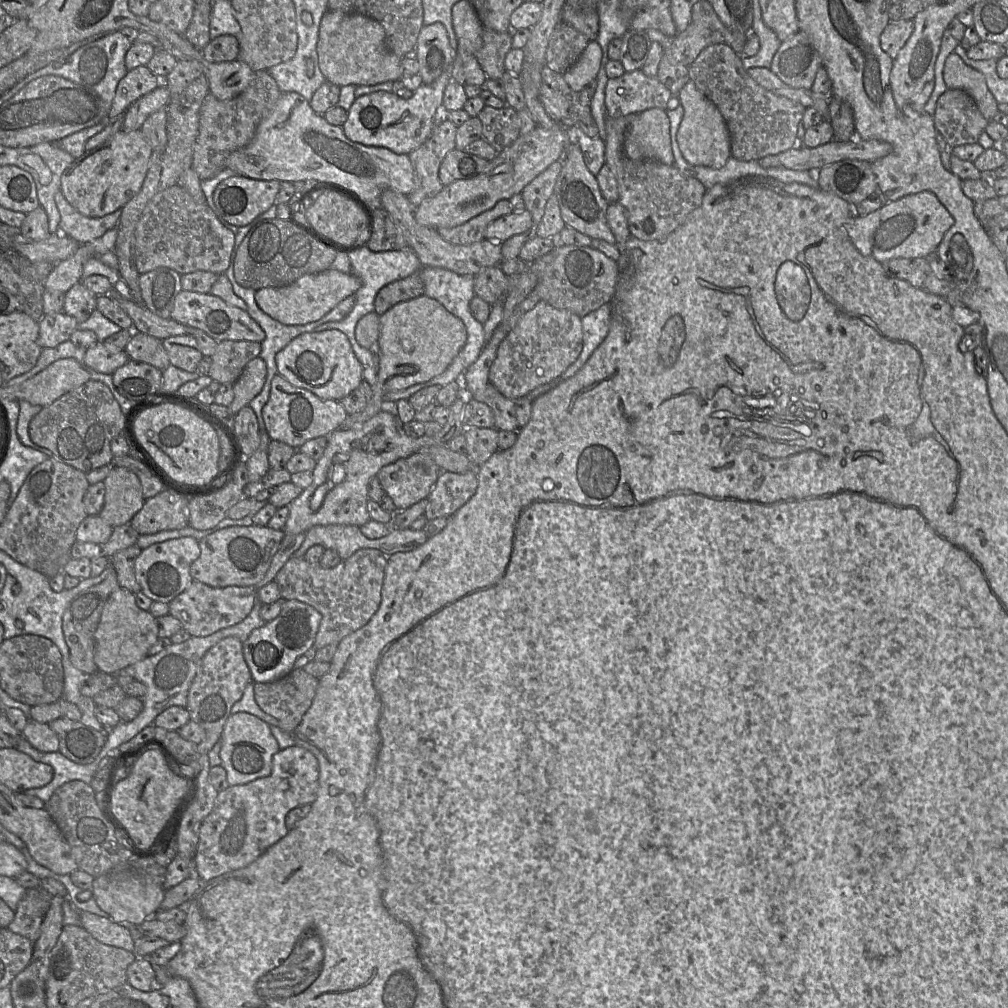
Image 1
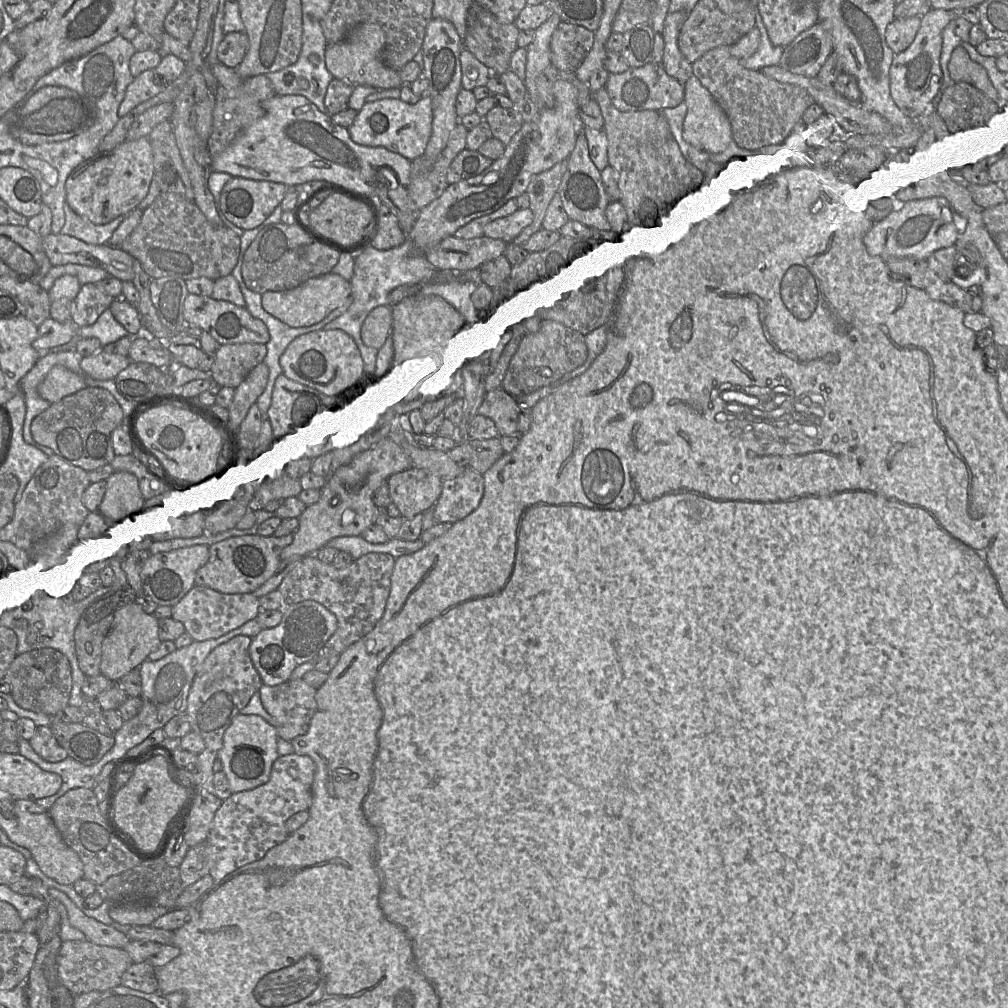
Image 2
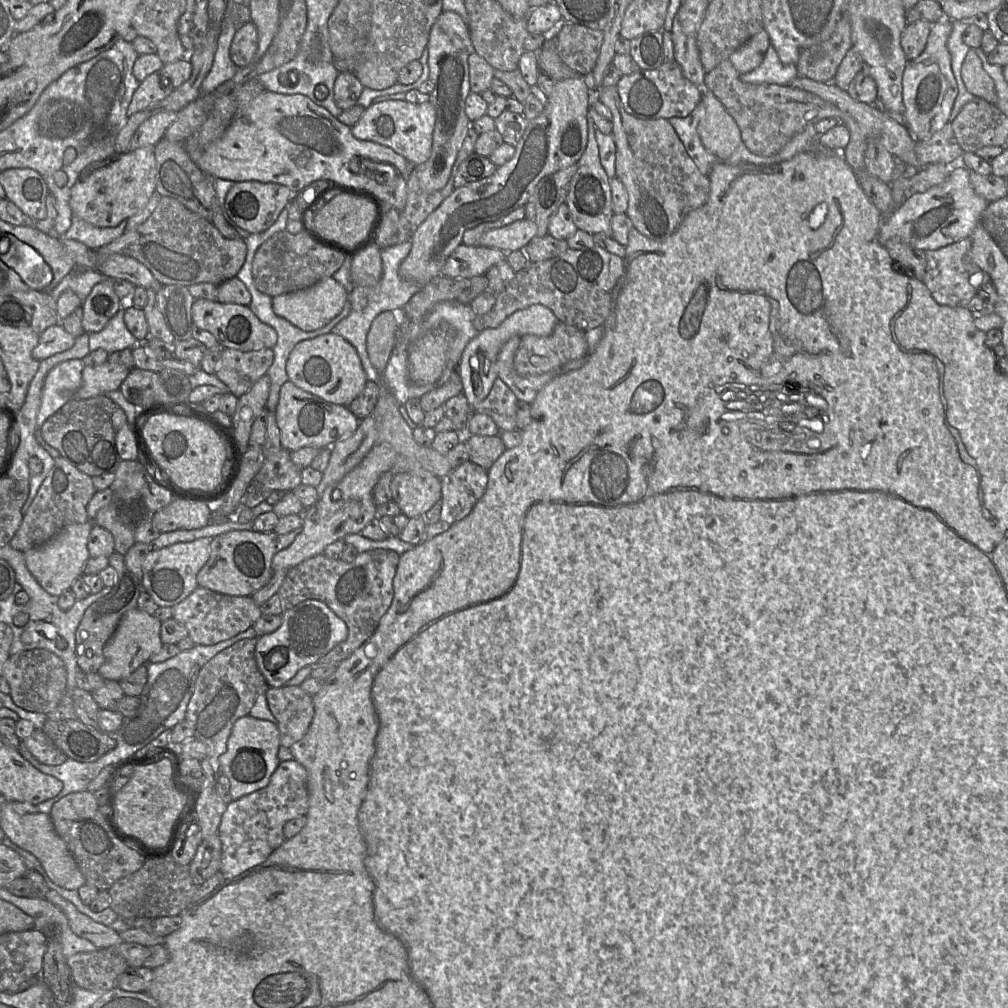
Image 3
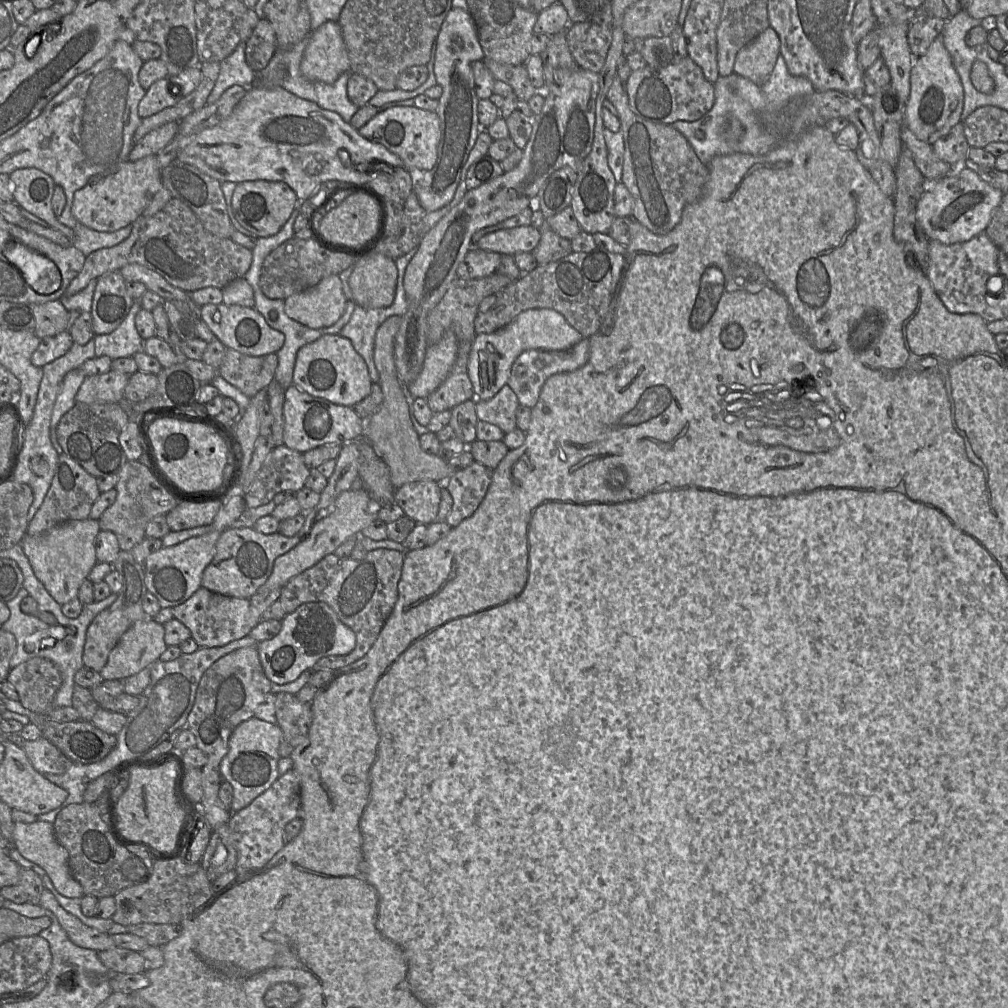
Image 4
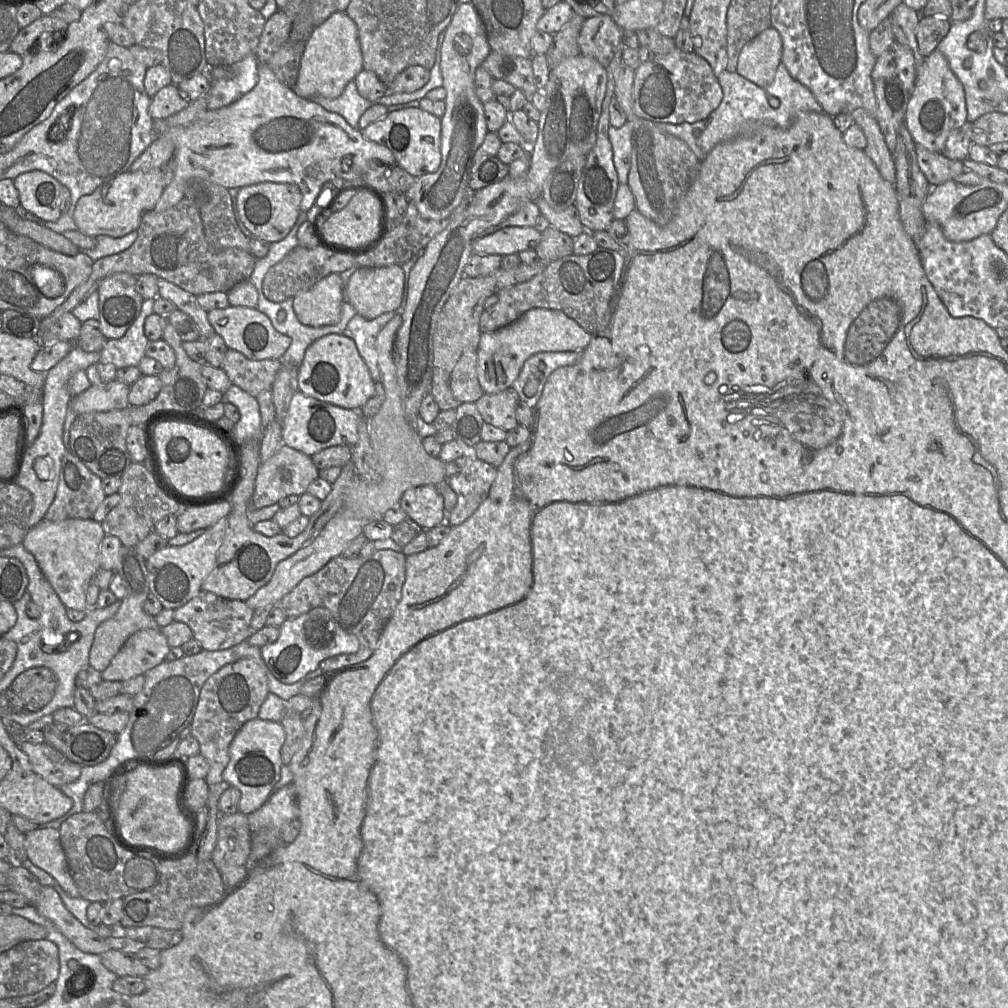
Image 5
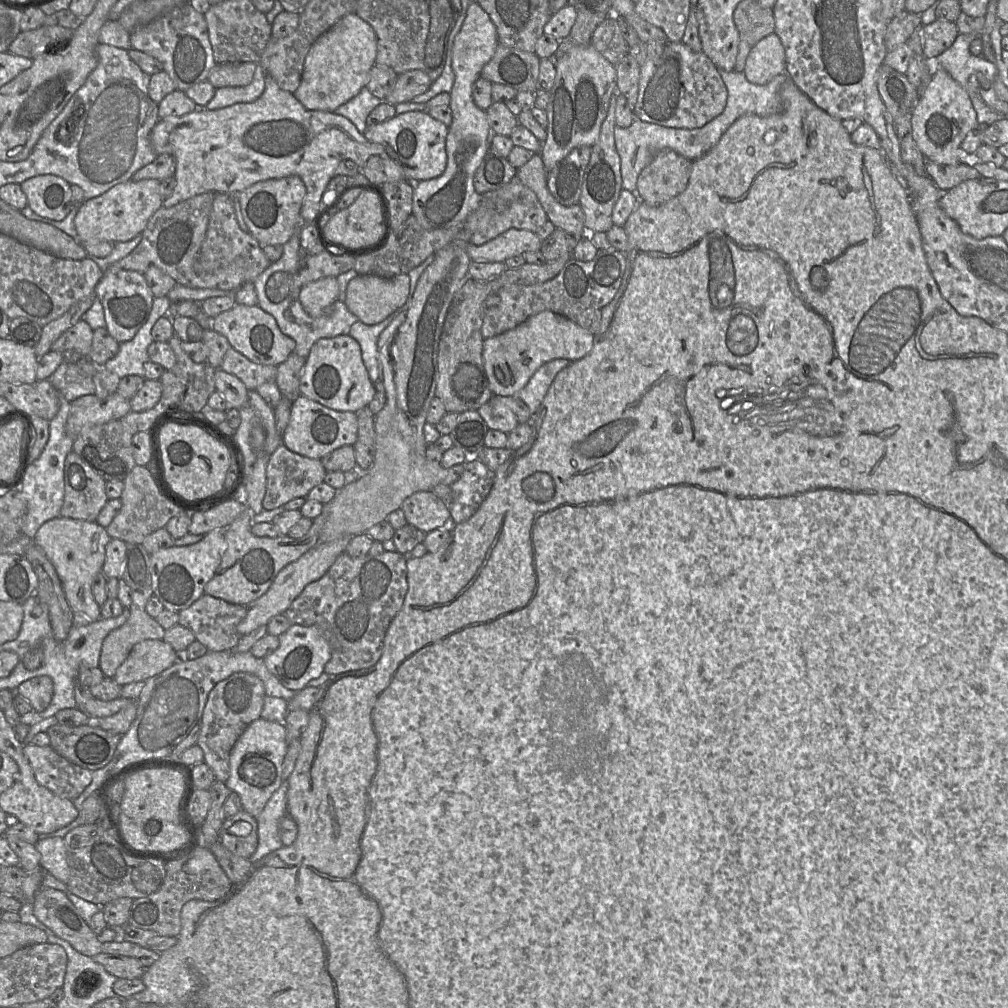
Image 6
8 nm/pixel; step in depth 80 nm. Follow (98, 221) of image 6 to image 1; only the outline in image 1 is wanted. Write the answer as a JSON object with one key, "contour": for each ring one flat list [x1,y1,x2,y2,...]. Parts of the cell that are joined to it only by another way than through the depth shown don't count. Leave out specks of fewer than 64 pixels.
{"contour":[[141,130,116,133,104,144,85,152,61,176,60,191,81,214,99,218,122,209,135,197,145,180,152,148]]}

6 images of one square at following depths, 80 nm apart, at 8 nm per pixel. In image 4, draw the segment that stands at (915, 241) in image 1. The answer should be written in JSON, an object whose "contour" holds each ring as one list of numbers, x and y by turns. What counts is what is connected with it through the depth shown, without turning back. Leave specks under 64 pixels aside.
{"contour":[[965,165,956,166,949,175,926,186,916,206,916,220,929,240,943,244,965,242,985,232,1004,193,982,180]]}

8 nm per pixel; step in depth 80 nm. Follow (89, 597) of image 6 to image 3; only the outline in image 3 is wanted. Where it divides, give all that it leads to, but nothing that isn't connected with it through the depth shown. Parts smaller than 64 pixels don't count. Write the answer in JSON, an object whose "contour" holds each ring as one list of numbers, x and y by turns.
{"contour":[[93,520,67,525,46,543,24,552,27,568,49,594,58,597,84,574,85,563,90,558,87,542,93,525]]}

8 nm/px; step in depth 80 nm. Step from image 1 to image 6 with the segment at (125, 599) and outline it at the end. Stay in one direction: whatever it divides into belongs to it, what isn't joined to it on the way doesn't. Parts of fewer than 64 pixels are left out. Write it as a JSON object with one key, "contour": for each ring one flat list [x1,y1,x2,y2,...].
{"contour":[[143,640,132,648,112,679,120,686,145,682,175,663,176,651,164,640]]}

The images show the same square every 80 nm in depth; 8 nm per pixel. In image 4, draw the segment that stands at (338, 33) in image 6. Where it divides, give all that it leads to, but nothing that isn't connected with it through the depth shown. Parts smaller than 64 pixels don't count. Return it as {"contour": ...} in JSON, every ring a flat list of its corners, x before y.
{"contour":[[327,21,310,34,300,63,301,74,309,81,333,84,344,73,350,72,350,59,337,21]]}

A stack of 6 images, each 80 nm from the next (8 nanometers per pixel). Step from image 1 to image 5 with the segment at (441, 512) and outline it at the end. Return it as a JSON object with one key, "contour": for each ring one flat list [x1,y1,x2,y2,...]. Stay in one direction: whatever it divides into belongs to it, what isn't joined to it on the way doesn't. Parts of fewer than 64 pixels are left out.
{"contour":[[472,457,461,472,447,479,448,485,457,497,456,505,447,514,446,519,451,527,461,524,475,512,486,499,496,474,497,469,494,466]]}

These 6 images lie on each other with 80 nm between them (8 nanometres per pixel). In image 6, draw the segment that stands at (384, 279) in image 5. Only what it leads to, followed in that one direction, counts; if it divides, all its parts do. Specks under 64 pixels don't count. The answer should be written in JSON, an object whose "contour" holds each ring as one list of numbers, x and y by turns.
{"contour":[[358,274,347,285,345,304,363,323,374,325,407,302,410,284,408,274,392,278]]}

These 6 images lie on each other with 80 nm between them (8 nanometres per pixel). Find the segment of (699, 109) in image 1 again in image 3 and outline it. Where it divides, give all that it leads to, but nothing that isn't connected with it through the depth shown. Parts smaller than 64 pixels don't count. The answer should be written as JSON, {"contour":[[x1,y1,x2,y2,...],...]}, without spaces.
{"contour":[[704,85,699,87,702,94,700,102,705,107,705,115,697,127,698,134,710,153,726,161,742,143,740,129,713,93]]}

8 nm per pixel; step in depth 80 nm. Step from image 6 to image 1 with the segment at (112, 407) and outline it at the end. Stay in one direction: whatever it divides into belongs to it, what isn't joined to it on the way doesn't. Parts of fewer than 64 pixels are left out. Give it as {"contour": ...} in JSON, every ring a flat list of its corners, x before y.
{"contour":[[103,341,86,349,84,364,96,372,112,375,112,373,123,366,129,360,125,350,115,347,106,347]]}

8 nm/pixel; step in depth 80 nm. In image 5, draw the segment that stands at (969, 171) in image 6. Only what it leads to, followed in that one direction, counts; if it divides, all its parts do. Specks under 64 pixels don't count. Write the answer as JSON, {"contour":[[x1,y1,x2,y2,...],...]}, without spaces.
{"contour":[[920,144,915,145,915,150,918,165,931,187,943,184,967,170,962,161,949,159]]}

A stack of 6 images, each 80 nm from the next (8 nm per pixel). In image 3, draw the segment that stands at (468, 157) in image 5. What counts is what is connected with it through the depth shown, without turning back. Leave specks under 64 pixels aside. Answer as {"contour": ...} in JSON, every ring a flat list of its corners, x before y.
{"contour":[[443,11,431,27,428,50,429,78,434,90,430,101,436,111,432,151,428,160,417,167,417,179,425,192,443,189,453,179,453,167,463,143,469,133,472,121,465,112,465,104,471,93,468,57,476,53,471,42,468,23,453,11]]}

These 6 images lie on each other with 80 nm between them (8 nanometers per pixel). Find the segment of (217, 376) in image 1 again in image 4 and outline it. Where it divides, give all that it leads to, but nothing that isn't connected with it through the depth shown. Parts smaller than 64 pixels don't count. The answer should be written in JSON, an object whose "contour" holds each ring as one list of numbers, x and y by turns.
{"contour":[[226,349,217,373,242,394,251,398,259,391,267,389,274,380,277,365,276,353,248,356,233,349]]}

